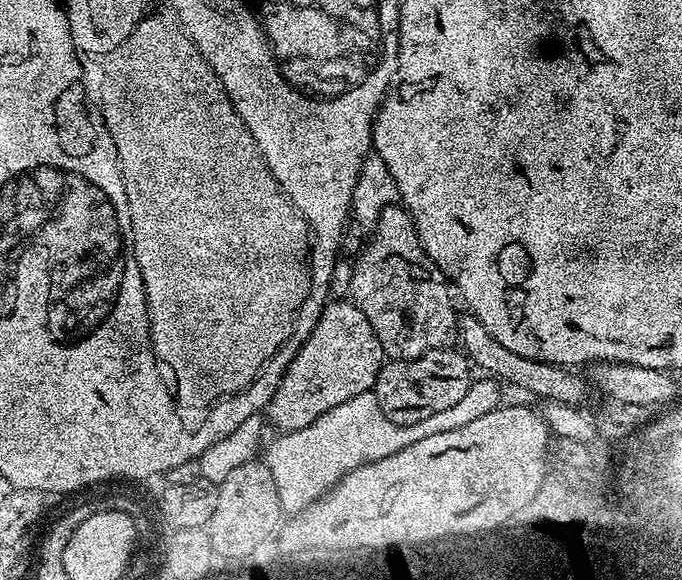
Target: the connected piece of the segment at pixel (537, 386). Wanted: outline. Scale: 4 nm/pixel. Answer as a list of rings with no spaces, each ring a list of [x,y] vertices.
[[[465,314],[465,316],[459,317],[458,340],[459,336],[461,342],[464,343],[463,351],[477,369],[479,369],[478,367],[485,368],[488,371],[485,373],[504,382],[509,380],[510,383],[517,384],[518,387],[525,388],[526,391],[533,392],[536,396],[548,398],[550,402],[580,406],[587,401],[584,399],[588,396],[588,384],[582,377],[572,373],[575,371],[559,364],[547,364],[541,360],[522,358],[518,354],[506,350],[506,346],[502,346],[502,342],[498,342],[494,338],[494,334],[490,334],[490,330],[486,330],[486,326],[482,326],[482,322],[477,316]]]

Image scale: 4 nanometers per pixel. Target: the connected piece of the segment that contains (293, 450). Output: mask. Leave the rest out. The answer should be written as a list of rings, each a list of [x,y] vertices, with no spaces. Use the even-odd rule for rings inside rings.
[[[496,378],[484,379],[488,380],[473,379],[470,390],[459,402],[454,402],[454,406],[449,406],[447,410],[438,410],[438,414],[422,418],[418,426],[412,422],[400,423],[387,416],[375,391],[370,391],[326,410],[326,414],[322,414],[302,430],[284,432],[284,444],[272,440],[276,445],[276,452],[266,452],[266,463],[278,486],[281,509],[285,513],[303,513],[355,468],[373,464],[375,460],[381,460],[390,454],[398,454],[398,450],[410,446],[418,438],[430,438],[430,434],[442,434],[446,430],[470,426],[474,418],[482,418],[482,414],[490,414],[501,407],[501,381]]]

